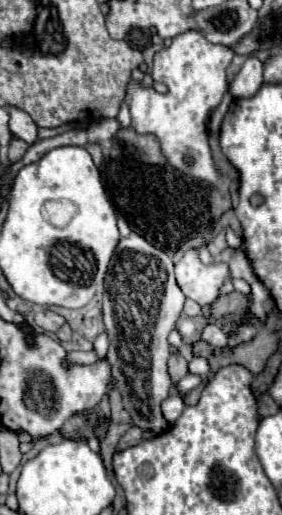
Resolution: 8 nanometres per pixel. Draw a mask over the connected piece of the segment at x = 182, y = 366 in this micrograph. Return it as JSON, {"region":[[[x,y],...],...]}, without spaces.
{"region":[[[171,355],[169,361],[169,377],[173,381],[173,385],[187,373],[187,361],[181,355]]]}

